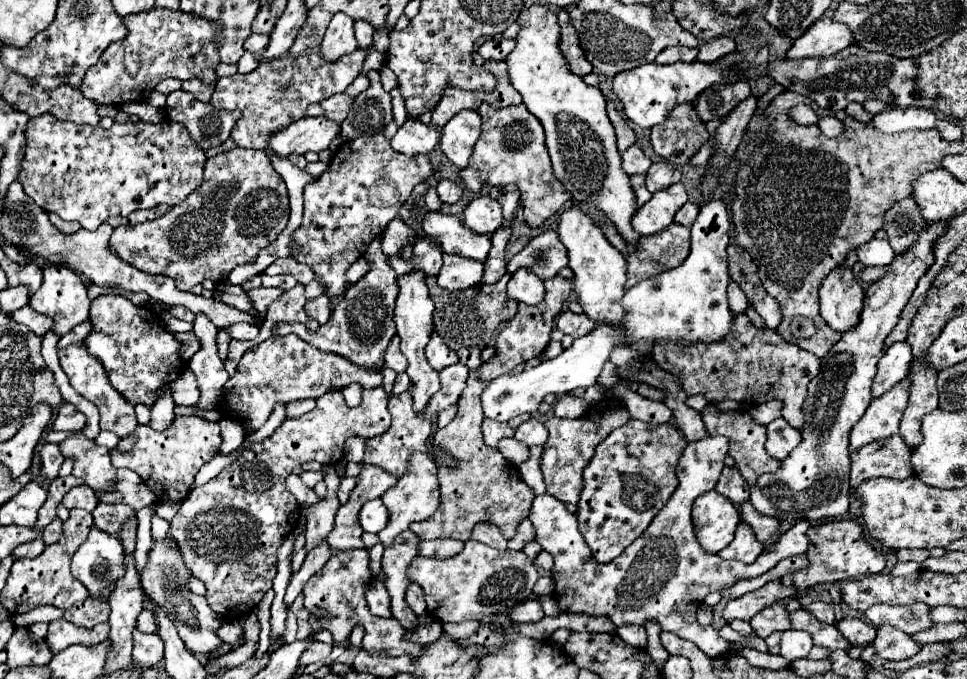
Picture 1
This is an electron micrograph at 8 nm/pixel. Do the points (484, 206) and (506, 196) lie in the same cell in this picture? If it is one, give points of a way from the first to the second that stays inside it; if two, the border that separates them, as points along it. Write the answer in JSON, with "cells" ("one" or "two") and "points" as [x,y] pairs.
{"cells":"two","points":[[486,192],[492,199],[495,199],[501,205],[502,227]]}

